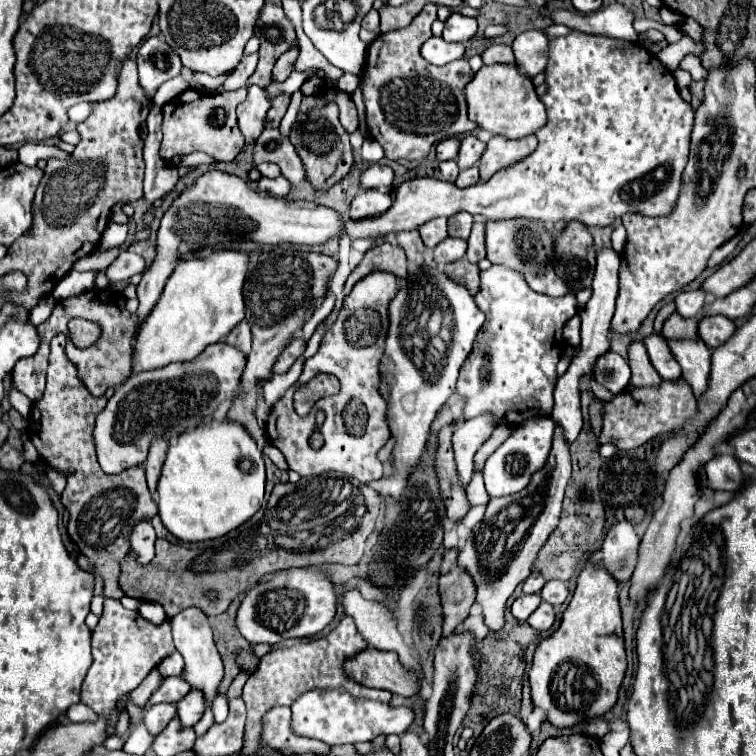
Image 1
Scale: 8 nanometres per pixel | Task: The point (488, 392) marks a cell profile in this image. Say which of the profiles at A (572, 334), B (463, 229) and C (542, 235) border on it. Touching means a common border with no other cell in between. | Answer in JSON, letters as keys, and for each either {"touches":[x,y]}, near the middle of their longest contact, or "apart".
{"A":{"touches":[563,327]},"B":"apart","C":{"touches":[527,282]}}

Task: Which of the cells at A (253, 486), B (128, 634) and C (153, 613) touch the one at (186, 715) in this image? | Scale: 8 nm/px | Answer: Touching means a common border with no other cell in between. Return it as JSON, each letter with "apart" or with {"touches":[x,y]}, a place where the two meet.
{"A":"apart","B":"apart","C":"apart"}

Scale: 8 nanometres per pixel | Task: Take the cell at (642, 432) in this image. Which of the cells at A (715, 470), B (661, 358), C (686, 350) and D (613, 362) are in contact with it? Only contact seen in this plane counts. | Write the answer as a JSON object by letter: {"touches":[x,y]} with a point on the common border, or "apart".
{"A":"apart","B":{"touches":[671,380]},"C":{"touches":[689,386]},"D":{"touches":[621,390]}}

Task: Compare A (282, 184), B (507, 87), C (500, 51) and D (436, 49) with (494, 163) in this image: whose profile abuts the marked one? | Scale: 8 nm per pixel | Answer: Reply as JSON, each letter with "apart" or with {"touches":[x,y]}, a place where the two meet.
{"A":"apart","B":{"touches":[514,138]},"C":"apart","D":"apart"}

